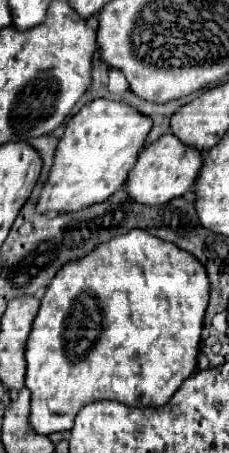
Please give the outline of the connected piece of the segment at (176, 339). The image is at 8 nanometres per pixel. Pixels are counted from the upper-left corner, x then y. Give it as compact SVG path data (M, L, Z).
M133 228L127 234L115 236L105 244L99 244L99 248L91 250L87 256L77 258L67 262L65 266L61 266L57 270L57 274L53 276L43 300L41 300L41 308L39 314L33 322L33 332L29 334L29 344L27 344L27 374L25 374L25 386L31 390L31 426L35 428L35 432L39 434L53 434L53 432L69 432L73 428L75 416L77 412L91 402L97 400L117 400L129 406L147 406L147 404L165 404L167 398L171 398L175 394L175 388L179 388L179 384L195 374L197 370L197 354L201 350L201 332L203 332L203 318L205 318L205 310L209 306L209 276L205 272L205 266L195 260L195 256L191 256L185 250L179 250L175 244L165 242L155 238L153 234L149 234L147 230L141 228Z

